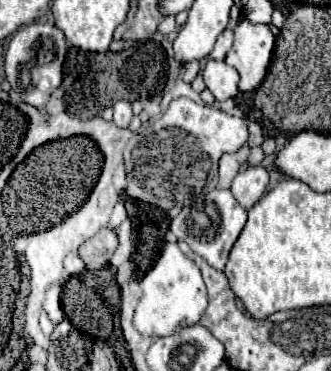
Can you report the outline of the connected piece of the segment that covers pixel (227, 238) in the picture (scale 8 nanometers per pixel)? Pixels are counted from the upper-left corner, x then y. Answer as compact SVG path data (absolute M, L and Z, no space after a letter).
M214 189L204 197L204 203L196 207L196 201L192 205L182 207L180 215L172 219L172 233L186 241L198 255L202 255L214 269L224 271L228 263L228 255L240 235L240 231L246 225L246 211L240 207L240 203L234 199L230 189Z

